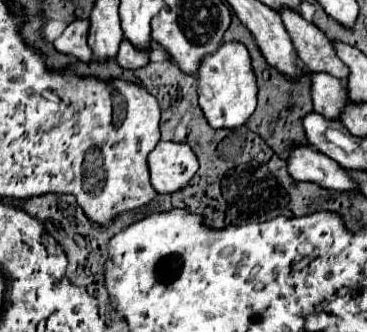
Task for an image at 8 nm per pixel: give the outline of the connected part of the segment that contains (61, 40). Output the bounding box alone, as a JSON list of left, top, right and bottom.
[53,19,93,61]

